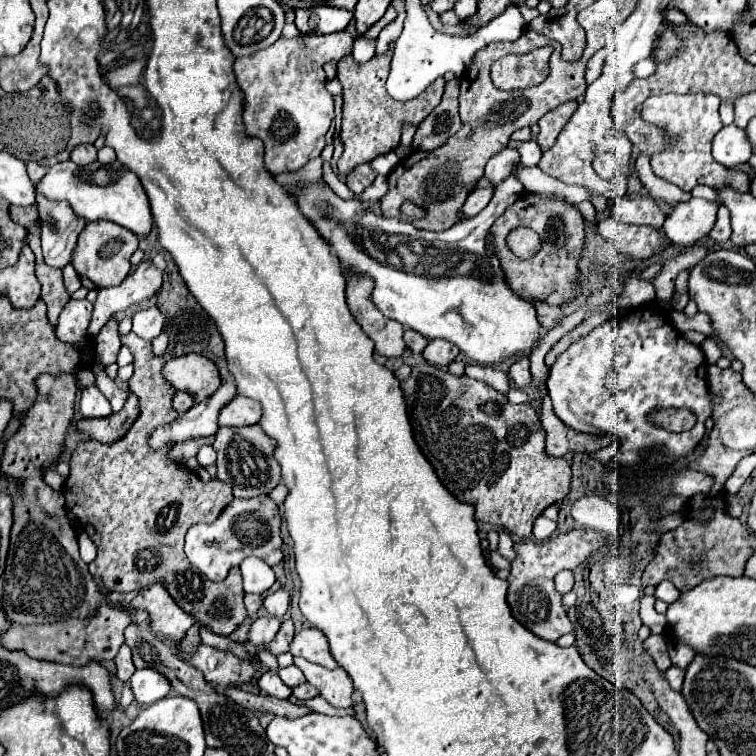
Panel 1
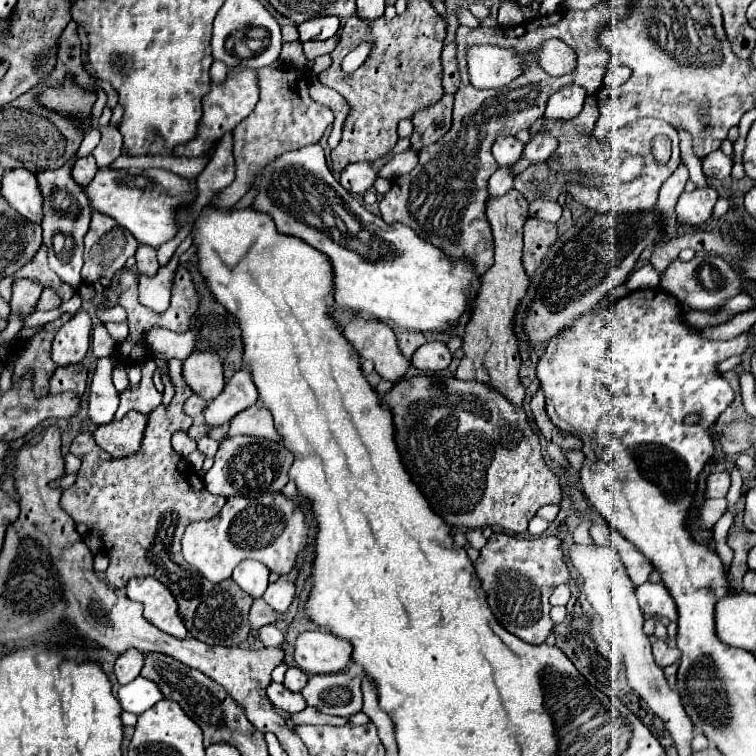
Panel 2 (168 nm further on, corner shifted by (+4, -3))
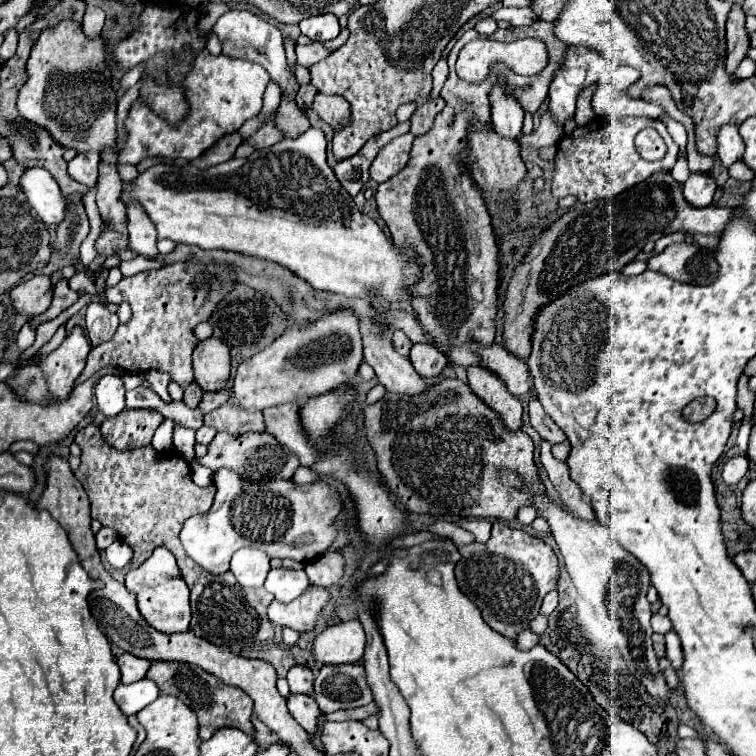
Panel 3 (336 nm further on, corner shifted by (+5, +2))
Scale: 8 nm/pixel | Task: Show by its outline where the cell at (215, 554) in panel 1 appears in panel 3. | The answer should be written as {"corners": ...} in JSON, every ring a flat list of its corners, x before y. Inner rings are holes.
{"corners":[[219,468,213,474,213,486,217,494,211,510,189,518,181,530,185,552,211,574,227,572,233,552,243,546,263,550,269,558,309,562,323,554,339,532,337,516,343,502,337,488,323,480,309,484,307,490,293,480,247,482,237,472]]}

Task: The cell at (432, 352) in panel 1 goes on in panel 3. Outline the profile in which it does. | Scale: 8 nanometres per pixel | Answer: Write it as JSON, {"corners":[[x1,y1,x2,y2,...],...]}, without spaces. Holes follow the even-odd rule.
{"corners":[[413,344,409,360,417,370,417,374,423,378,439,376,447,366,447,358,437,348,431,348,429,344]]}

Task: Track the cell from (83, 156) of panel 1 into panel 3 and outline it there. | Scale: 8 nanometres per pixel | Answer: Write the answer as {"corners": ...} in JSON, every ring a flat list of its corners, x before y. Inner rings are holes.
{"corners":[[87,152,87,154,77,154,71,162,69,162,69,176,89,188,95,186,97,182,97,162,99,156,97,152]]}

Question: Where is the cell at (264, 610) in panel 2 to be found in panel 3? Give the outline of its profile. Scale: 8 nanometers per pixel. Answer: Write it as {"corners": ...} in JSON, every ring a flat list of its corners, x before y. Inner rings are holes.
{"corners":[[309,586,297,600,283,604,273,600,267,608,269,620,279,626,293,628,297,632,311,632,317,626,321,610,329,604,331,592,323,586]]}

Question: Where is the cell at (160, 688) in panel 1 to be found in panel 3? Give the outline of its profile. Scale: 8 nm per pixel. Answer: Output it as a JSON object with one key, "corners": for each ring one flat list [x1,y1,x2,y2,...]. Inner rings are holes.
{"corners":[[147,678,133,684,119,684,115,690,115,702,127,716,137,714,147,704,157,700,157,696,159,696,157,684,153,684,153,680,147,680]]}

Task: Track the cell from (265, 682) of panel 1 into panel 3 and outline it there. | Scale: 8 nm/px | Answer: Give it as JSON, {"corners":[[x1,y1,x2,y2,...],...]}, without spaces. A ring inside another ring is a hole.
{"corners":[[291,694,287,704,289,704,289,712,307,730,307,734,317,734,317,730,319,730,319,716,321,716,321,710,319,710,317,702,311,696]]}

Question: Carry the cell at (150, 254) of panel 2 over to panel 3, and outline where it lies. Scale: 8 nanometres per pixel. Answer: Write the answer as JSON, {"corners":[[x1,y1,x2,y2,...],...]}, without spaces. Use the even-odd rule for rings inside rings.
{"corners":[[127,204,127,230,129,230,129,246,133,252,153,258,159,254,157,250,157,228,145,216,143,208,137,208,137,204]]}

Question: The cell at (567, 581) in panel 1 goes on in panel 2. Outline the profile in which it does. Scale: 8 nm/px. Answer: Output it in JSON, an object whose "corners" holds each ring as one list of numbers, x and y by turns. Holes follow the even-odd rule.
{"corners":[[564,583,564,585,558,585,550,597,550,605,566,605,570,599,570,587]]}

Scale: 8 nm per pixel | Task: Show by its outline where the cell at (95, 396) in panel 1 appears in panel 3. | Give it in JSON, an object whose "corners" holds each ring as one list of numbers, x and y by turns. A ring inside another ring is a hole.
{"corners":[[107,374,103,376,95,386,97,406,99,410,109,418,117,416,121,410,125,410,125,386,121,376]]}

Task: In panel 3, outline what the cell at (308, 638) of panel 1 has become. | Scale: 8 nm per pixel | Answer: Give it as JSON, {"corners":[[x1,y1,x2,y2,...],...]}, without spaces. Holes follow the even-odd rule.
{"corners":[[359,620,341,622,315,638,313,654,325,664,355,664,363,658,365,632]]}

